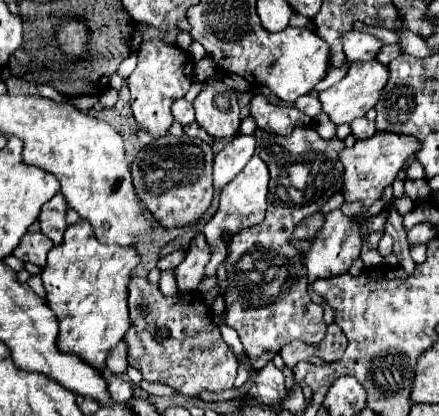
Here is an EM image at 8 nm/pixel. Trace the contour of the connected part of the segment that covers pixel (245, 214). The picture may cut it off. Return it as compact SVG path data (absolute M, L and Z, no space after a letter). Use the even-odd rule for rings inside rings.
M253 156L247 166L221 190L221 200L219 200L219 210L217 214L205 224L205 240L211 248L211 260L205 268L205 276L213 276L217 272L217 266L225 260L225 242L221 232L229 230L231 234L237 234L243 228L249 228L251 224L259 224L265 218L265 210L267 210L267 184L269 184L269 170L265 166L265 162L261 162L259 156Z

